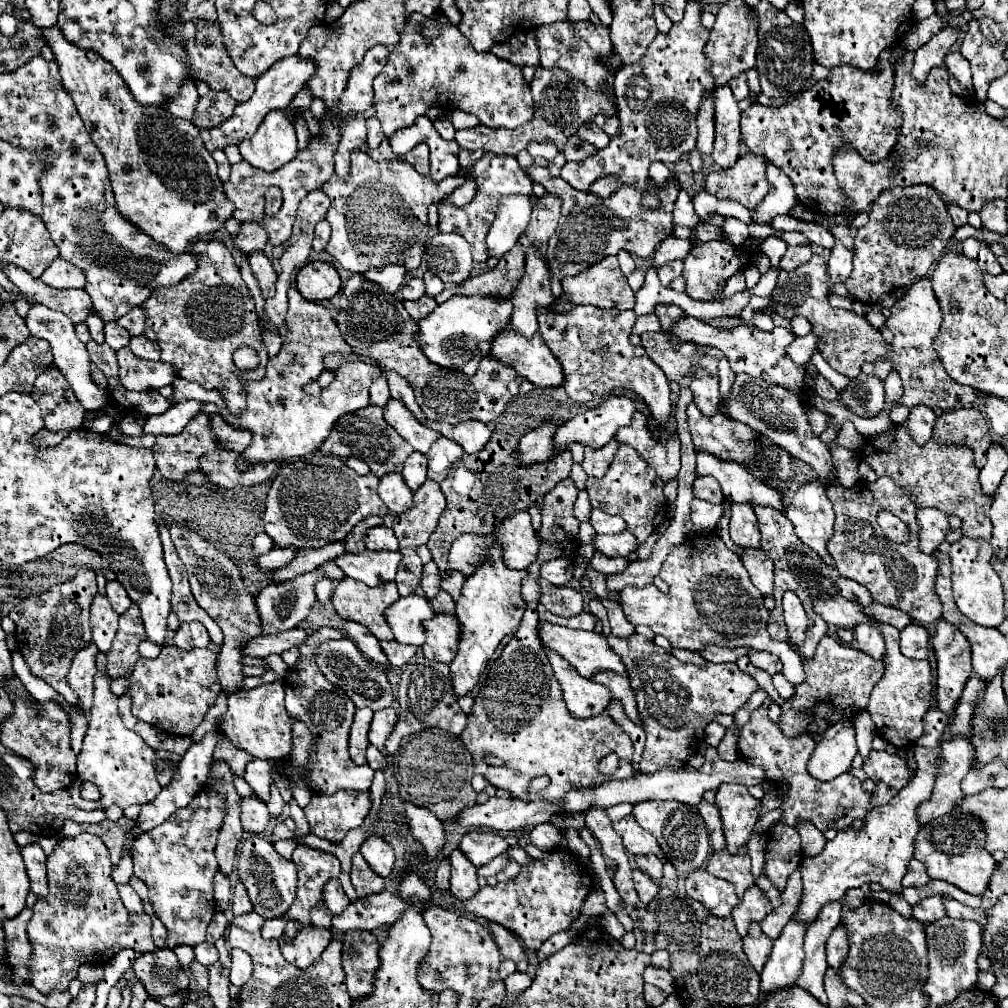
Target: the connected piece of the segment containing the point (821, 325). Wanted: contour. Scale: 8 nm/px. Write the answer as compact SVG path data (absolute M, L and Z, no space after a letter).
M812 256L810 262L804 266L792 270L792 272L778 272L778 284L774 288L774 310L784 316L792 318L794 314L802 314L810 320L814 326L812 332L820 336L820 348L818 352L828 360L828 364L848 376L854 378L864 362L876 362L892 350L890 344L884 340L878 328L874 328L866 316L858 316L852 310L836 310L828 304L828 294L830 294L830 280L828 280L828 270L826 270L826 260L822 256Z

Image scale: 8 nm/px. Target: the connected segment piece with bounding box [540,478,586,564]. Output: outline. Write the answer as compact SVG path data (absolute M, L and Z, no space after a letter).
M572 478L560 480L554 490L544 496L542 504L542 526L540 538L548 544L556 544L560 548L562 558L578 564L586 560L578 554L578 526L580 520L572 514L574 502L578 496L578 488L574 486Z

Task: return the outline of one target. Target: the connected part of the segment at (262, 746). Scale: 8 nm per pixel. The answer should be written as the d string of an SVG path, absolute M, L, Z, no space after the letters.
M282 682L264 684L252 690L238 690L228 694L228 712L220 724L220 730L252 756L288 756L292 746L292 718L284 708Z

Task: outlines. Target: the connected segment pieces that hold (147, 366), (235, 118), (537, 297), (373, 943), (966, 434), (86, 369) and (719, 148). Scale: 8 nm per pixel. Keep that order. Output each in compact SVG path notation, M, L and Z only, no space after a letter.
M128 346L118 350L120 362L120 382L128 390L162 388L178 378L178 370L168 362L154 362L136 356Z
M288 56L280 62L276 62L264 76L260 76L256 80L256 92L252 94L252 98L244 104L238 104L236 106L236 112L232 114L232 118L228 118L224 124L216 126L216 128L204 128L200 132L202 140L204 140L204 146L208 152L214 152L214 150L224 150L226 146L230 144L238 144L246 138L250 138L256 128L260 126L260 122L264 120L264 116L270 112L270 110L286 110L290 106L290 100L306 86L306 82L316 74L316 62L312 60L306 60L306 58L300 58L300 56Z
M532 250L526 256L526 274L520 280L518 288L512 292L514 296L514 312L510 326L514 332L524 338L532 338L538 334L538 310L542 306L550 306L554 302L550 290L550 274L540 256L540 252Z
M350 930L344 934L342 966L352 998L372 992L372 980L378 962L378 940L372 932Z
M956 408L936 418L936 438L942 442L964 444L974 450L974 464L982 468L986 464L986 450L992 442L986 416L978 408Z
M32 304L30 306L30 312L26 316L26 326L30 330L32 336L38 336L38 338L44 338L50 342L50 348L52 348L52 354L54 354L54 364L58 366L58 370L64 374L64 378L68 380L70 388L74 390L78 402L86 408L86 410L100 410L108 404L108 394L102 392L94 382L92 382L92 376L90 376L90 356L88 356L88 350L86 350L86 344L82 344L76 334L74 334L74 324L72 320L68 320L68 316L64 316L62 312L56 312L56 310L50 310L50 308L44 308L42 304Z
M730 86L714 88L716 140L712 158L718 166L730 168L740 156L740 108Z

